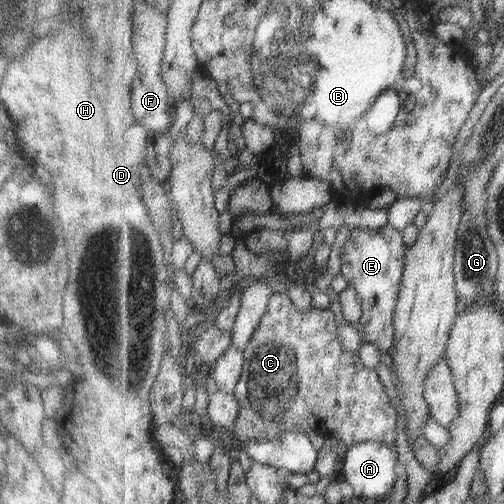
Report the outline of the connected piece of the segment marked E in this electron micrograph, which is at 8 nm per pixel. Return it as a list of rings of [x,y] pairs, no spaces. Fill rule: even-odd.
[[[385,225],[380,229],[353,230],[341,248],[341,274],[347,286],[354,288],[362,300],[362,317],[357,327],[364,342],[390,351],[395,342],[394,316],[404,278],[405,244],[401,230]]]

